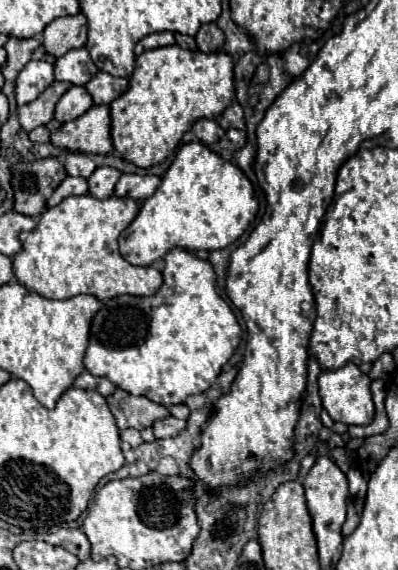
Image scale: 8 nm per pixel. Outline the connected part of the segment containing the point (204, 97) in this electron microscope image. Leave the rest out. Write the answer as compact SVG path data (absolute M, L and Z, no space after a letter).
M168 45L158 49L148 49L136 59L134 73L130 77L130 89L122 93L122 97L110 103L110 117L112 117L112 143L114 149L130 163L138 167L152 167L162 163L180 143L182 135L192 127L198 119L216 119L222 111L234 101L234 61L230 53L216 51L216 53L202 53L182 49L180 45Z

